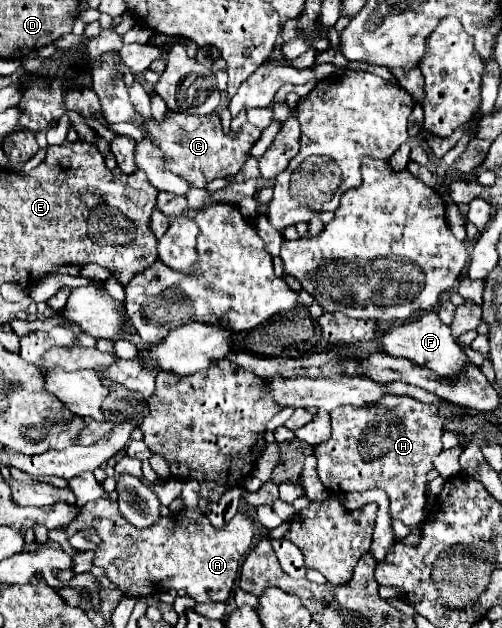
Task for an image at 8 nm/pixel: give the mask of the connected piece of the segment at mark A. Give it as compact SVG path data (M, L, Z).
M98 498L80 508L76 520L64 526L66 538L76 532L94 528L102 542L96 546L94 566L104 568L106 578L116 584L124 596L146 598L168 590L184 590L198 604L226 602L238 580L238 566L252 548L254 522L238 512L226 526L214 528L208 516L196 508L194 512L180 512L176 516L162 516L156 524L144 530L132 528L116 508L116 500Z

